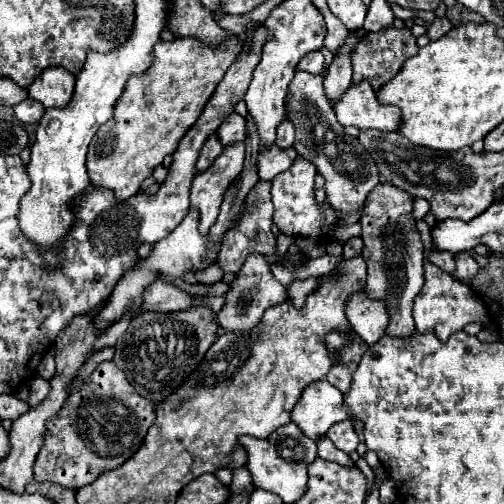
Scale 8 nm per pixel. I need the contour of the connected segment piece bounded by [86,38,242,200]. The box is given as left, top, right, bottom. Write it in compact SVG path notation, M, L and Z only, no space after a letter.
M194 38L156 42L152 66L144 76L126 82L114 106L114 118L108 120L90 142L86 168L92 186L112 190L116 200L134 196L140 184L176 150L182 136L200 118L204 104L240 52L242 42L238 38L230 38L218 48L208 48Z

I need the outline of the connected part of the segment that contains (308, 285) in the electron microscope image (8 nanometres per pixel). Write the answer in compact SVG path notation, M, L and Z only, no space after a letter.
M308 278L308 280L304 280L304 282L292 282L290 286L288 286L288 296L292 298L292 302L294 302L294 306L302 306L304 304L304 296L308 296L312 290L316 288L316 278Z

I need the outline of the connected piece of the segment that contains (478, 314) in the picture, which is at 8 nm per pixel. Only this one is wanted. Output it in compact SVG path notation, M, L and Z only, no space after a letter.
M424 219L417 220L416 226L424 244L424 270L426 270L426 284L420 290L420 294L414 298L414 322L416 322L416 330L420 334L434 332L438 340L448 340L454 332L462 330L470 322L486 324L488 322L488 312L486 312L484 302L472 292L472 288L468 284L456 282L448 272L442 272L432 262L428 262L428 248L432 247L431 230Z

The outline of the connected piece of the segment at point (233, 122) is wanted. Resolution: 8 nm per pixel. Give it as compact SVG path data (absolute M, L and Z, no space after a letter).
M232 112L224 124L218 128L218 138L222 142L222 146L232 146L236 142L244 142L248 138L248 130L246 130L246 118L242 118L240 114Z

